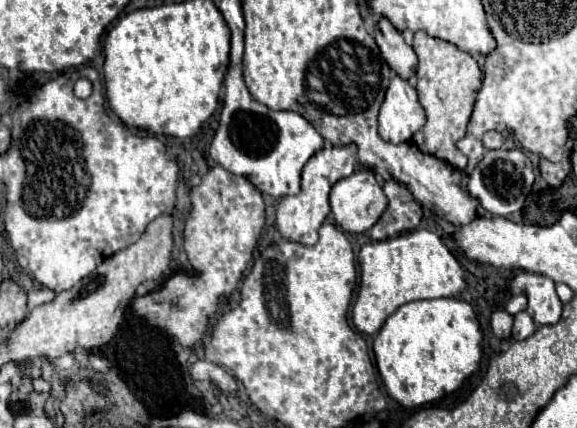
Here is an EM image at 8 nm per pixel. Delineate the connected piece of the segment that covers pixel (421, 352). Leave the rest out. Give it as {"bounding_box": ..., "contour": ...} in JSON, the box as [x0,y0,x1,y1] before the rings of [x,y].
{"bounding_box":[372,298,480,408],"contour":[[[434,298],[400,306],[380,328],[372,349],[387,394],[404,408],[418,408],[464,384],[480,364],[480,342],[480,324],[466,300]]]}

